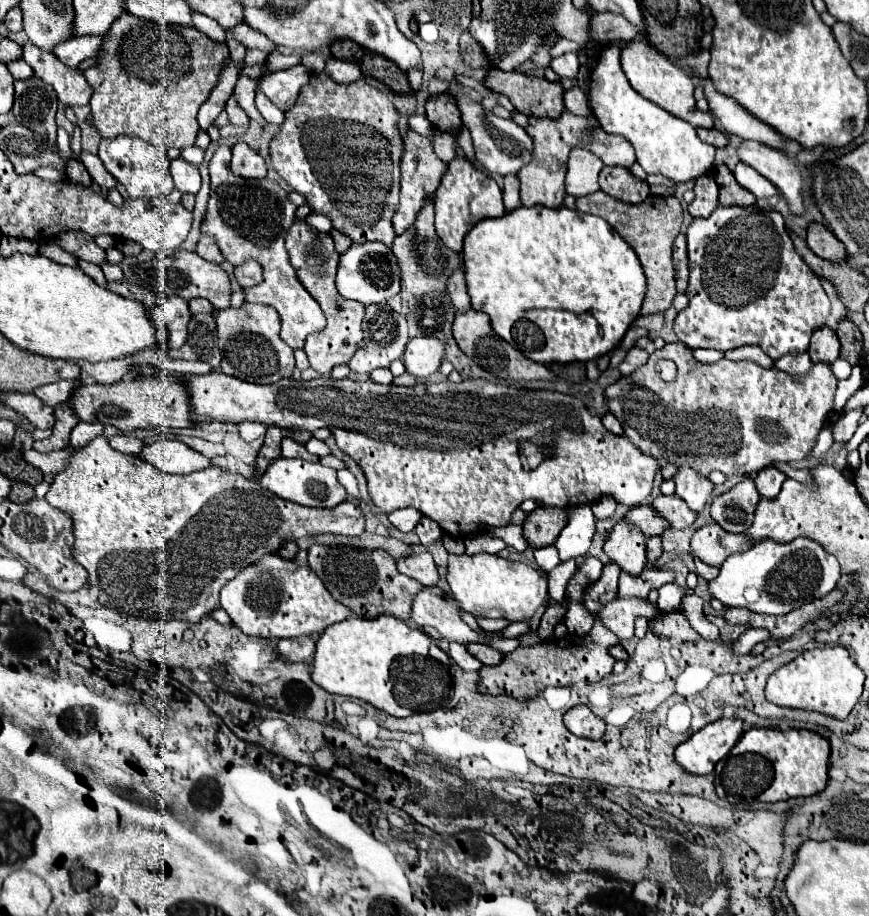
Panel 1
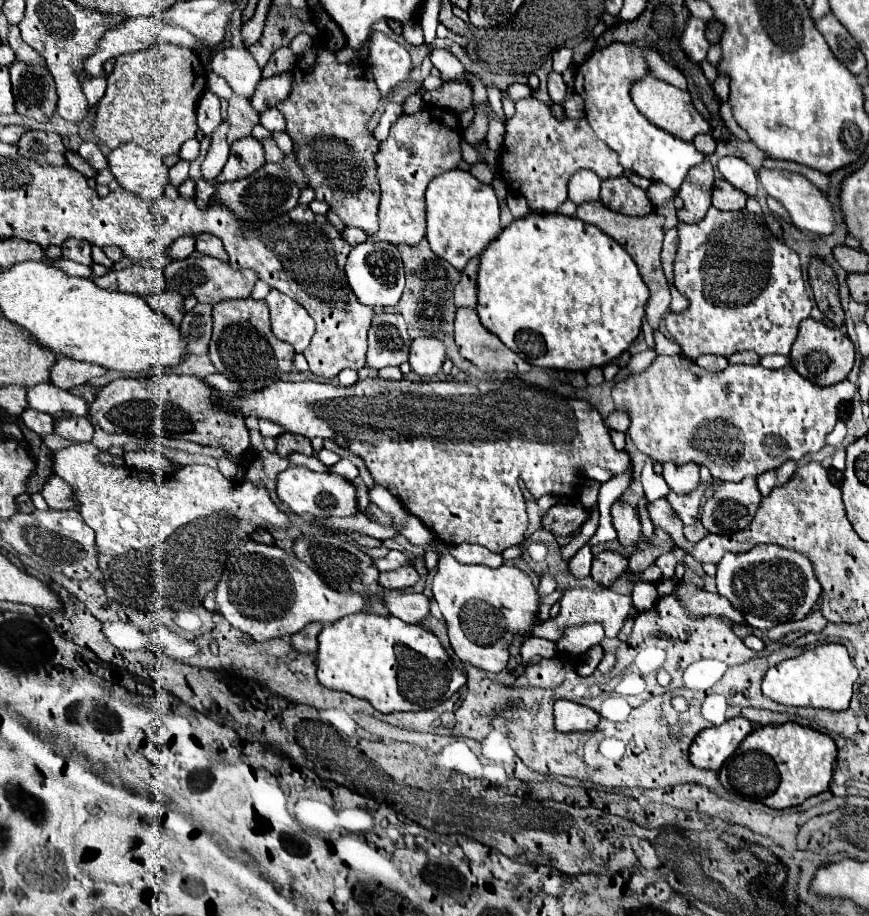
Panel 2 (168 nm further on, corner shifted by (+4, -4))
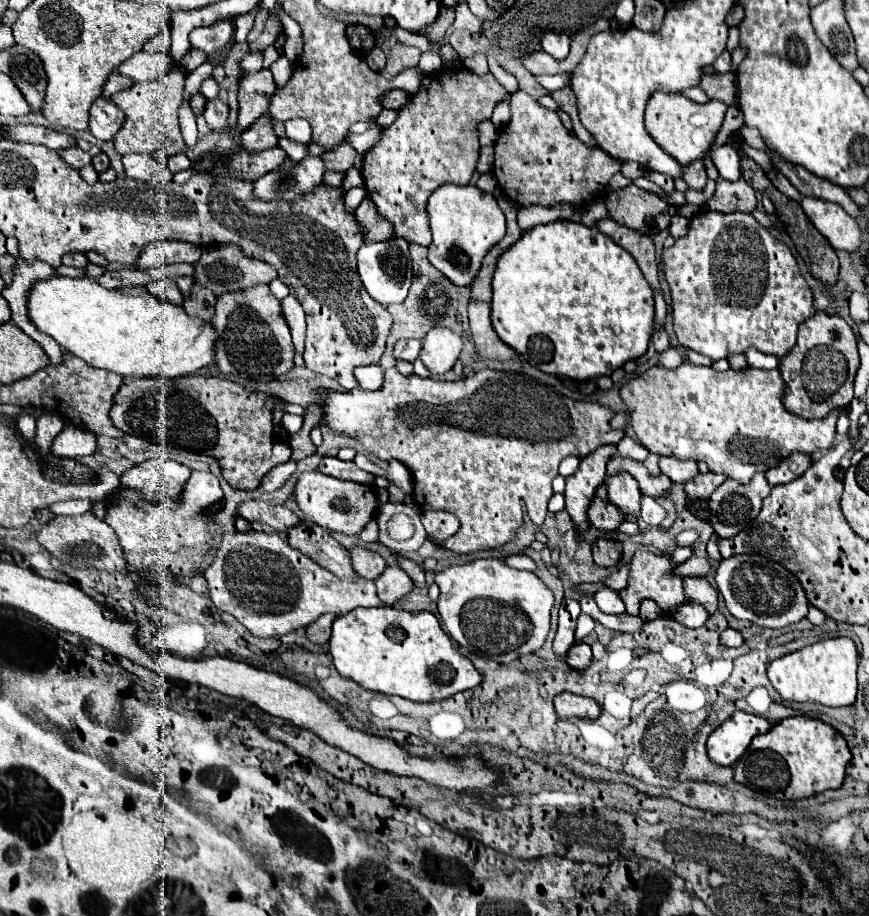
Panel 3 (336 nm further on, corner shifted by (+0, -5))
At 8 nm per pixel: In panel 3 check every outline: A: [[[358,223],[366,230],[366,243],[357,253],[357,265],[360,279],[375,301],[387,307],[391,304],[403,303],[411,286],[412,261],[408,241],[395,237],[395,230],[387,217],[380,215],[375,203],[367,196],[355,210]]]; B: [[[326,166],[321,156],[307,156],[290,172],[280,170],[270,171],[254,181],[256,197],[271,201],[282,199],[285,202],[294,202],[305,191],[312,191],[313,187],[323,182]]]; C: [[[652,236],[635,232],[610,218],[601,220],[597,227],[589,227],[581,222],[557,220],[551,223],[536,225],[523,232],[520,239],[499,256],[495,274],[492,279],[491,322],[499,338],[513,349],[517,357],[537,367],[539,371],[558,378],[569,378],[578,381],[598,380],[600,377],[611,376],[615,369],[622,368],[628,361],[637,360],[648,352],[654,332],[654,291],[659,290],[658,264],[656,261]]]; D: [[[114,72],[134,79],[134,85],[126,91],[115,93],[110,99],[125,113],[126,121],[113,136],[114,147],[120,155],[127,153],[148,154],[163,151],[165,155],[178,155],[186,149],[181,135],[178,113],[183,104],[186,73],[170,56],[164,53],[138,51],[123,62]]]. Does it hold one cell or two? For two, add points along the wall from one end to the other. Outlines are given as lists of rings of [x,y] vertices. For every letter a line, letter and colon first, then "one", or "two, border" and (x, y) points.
A: two, border (395, 237), (387, 240), (366, 242)
B: one
C: two, border (597, 226), (630, 254), (644, 278), (654, 290)
D: two, border (174, 64), (166, 74), (160, 77), (134, 82)

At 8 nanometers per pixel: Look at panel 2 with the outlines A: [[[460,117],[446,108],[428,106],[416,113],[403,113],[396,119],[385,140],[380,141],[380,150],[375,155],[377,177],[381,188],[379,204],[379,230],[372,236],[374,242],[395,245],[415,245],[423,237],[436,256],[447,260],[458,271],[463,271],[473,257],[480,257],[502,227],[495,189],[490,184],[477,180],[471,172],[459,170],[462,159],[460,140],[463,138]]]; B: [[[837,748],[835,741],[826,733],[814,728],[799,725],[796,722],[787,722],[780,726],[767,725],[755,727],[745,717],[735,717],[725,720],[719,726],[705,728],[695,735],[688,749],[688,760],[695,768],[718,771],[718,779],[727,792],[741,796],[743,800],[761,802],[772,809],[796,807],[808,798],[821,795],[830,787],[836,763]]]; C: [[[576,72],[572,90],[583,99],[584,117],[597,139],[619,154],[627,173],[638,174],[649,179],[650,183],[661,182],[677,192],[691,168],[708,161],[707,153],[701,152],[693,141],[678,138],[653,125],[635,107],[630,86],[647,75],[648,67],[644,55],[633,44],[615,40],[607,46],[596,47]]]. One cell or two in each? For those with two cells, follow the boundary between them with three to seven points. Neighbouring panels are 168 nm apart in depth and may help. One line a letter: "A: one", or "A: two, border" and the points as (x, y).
A: two, border (457, 168), (449, 169), (437, 175), (426, 186), (424, 191), (426, 210), (425, 236)
B: two, border (754, 726), (724, 760), (718, 770)
C: one

